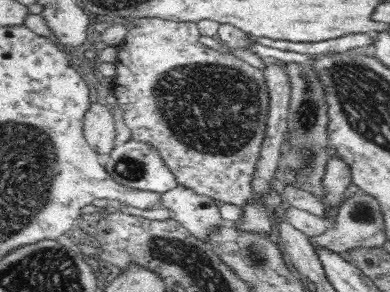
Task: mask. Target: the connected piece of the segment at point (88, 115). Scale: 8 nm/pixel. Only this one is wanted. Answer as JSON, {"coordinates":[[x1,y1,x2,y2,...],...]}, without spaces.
{"coordinates":[[90,102,84,112,84,134,88,138,88,144,94,148,94,152,100,154,100,158,106,158,114,148,116,128,112,116,112,110,98,102]]}

